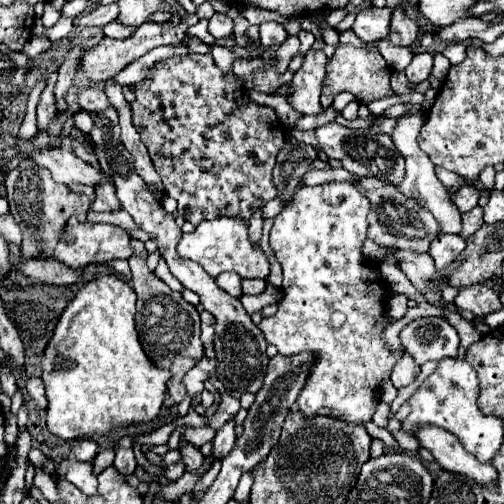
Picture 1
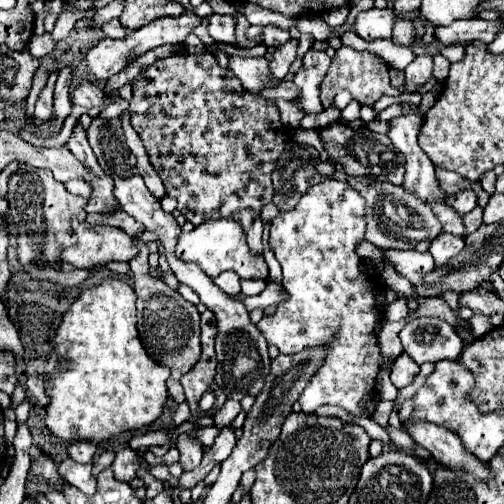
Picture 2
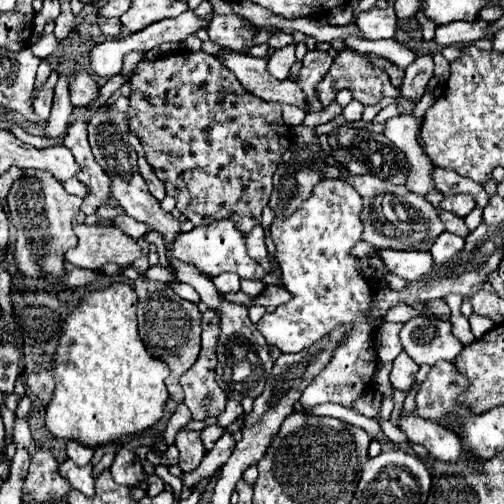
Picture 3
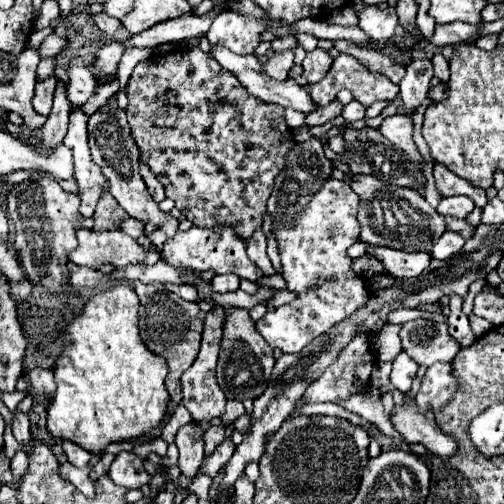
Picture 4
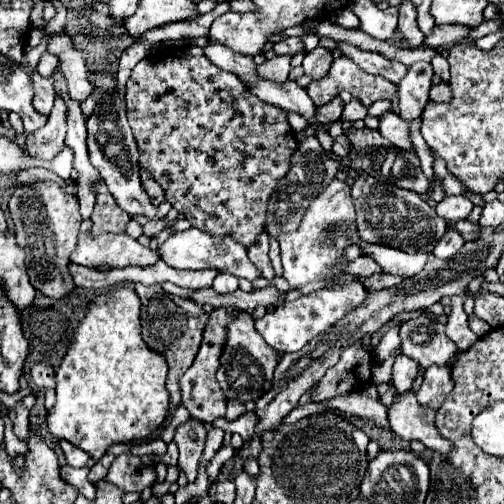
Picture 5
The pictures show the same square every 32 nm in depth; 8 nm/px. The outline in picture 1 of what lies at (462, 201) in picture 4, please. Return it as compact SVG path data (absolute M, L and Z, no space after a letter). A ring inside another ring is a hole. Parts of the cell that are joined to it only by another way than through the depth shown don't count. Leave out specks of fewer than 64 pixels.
M464 186L464 188L460 188L458 192L454 192L452 196L450 196L450 200L454 202L454 206L464 214L464 212L470 212L476 204L478 204L478 190L474 188L474 186Z

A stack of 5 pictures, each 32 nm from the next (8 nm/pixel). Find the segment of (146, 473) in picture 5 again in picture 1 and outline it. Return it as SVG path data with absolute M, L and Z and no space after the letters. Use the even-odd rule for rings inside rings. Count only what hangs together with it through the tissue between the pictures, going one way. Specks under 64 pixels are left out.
M118 448L116 450L116 460L114 460L114 468L122 478L128 478L130 474L134 474L136 470L136 458L132 448Z

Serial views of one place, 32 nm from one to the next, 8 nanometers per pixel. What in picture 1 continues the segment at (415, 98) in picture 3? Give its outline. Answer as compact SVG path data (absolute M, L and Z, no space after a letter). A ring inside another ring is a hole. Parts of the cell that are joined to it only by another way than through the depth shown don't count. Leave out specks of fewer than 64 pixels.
M420 52L414 56L414 60L406 66L406 78L410 84L420 84L424 80L430 78L430 72L432 72L432 54L428 52Z

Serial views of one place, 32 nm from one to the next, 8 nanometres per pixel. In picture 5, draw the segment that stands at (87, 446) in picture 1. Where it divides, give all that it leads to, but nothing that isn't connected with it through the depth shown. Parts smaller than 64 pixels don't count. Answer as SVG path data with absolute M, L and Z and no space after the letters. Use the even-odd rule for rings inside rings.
M60 440L60 448L62 448L62 452L64 452L64 456L66 456L66 462L70 464L70 466L86 466L86 462L88 462L88 454L84 452L84 450L80 450L80 448L76 448L76 446L72 446L70 442L64 442L64 440Z

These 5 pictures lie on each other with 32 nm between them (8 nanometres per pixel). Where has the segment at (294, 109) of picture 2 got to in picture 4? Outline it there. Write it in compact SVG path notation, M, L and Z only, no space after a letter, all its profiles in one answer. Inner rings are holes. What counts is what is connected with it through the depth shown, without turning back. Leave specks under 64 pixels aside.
M292 108L285 109L285 121L290 129L298 129L305 126L305 115Z

